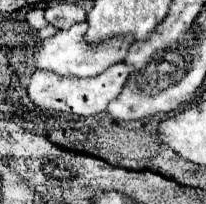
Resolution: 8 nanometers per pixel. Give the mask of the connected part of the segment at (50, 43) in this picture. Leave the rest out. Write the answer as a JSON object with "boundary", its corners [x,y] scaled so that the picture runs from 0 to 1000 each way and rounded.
{"boundary":[[[417,108],[359,118],[330,147],[291,147],[262,176],[204,196],[165,245],[165,333],[262,353],[272,373],[340,373],[340,382],[447,382],[476,353],[495,353],[515,324],[544,324],[563,304],[592,304],[612,275],[621,225],[641,216],[631,186],[563,186],[534,206],[495,206],[495,225],[437,225],[408,196],[427,127]]]}

